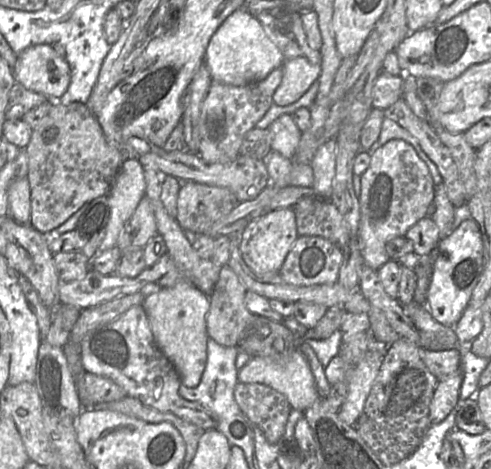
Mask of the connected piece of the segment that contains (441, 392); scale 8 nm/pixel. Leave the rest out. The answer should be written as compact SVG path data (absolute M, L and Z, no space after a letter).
M458 369L438 381L429 406L429 418L432 425L444 420L457 406L460 399L462 380L461 370Z

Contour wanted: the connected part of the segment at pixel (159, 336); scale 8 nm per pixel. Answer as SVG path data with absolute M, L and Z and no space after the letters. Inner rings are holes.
M187 279L172 287L161 287L147 296L142 306L147 314L155 342L163 355L173 364L181 384L196 387L203 374L207 360L207 313L209 297Z

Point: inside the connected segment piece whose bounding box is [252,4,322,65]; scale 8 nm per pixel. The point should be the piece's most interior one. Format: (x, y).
(283, 24)

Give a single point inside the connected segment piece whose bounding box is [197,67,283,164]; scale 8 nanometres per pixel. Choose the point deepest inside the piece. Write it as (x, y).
(227, 113)

